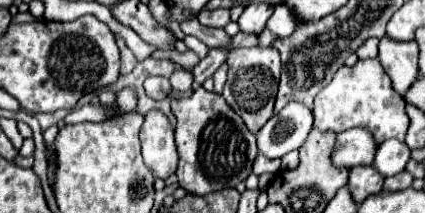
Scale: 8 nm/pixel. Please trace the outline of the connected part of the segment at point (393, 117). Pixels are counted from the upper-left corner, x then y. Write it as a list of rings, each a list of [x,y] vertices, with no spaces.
[[[377,59],[357,61],[353,67],[343,65],[335,73],[333,81],[315,97],[313,115],[315,115],[313,127],[317,127],[319,131],[341,133],[351,127],[363,127],[375,137],[377,143],[391,137],[405,141],[405,135],[409,129],[405,101],[393,91],[391,79],[387,77],[387,73],[383,71]]]

